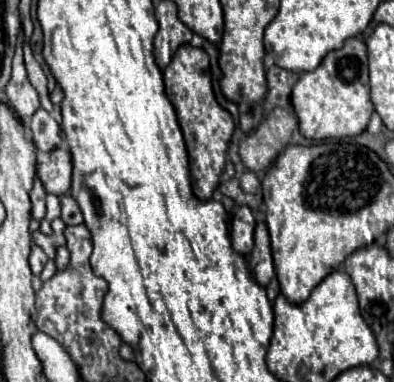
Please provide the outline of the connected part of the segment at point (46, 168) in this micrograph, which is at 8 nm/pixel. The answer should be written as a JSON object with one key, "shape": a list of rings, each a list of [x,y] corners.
{"shape":[[[56,147],[50,151],[48,163],[36,165],[38,177],[46,189],[46,193],[52,195],[64,195],[70,191],[70,173],[72,173],[72,159],[70,153],[62,147]]]}

